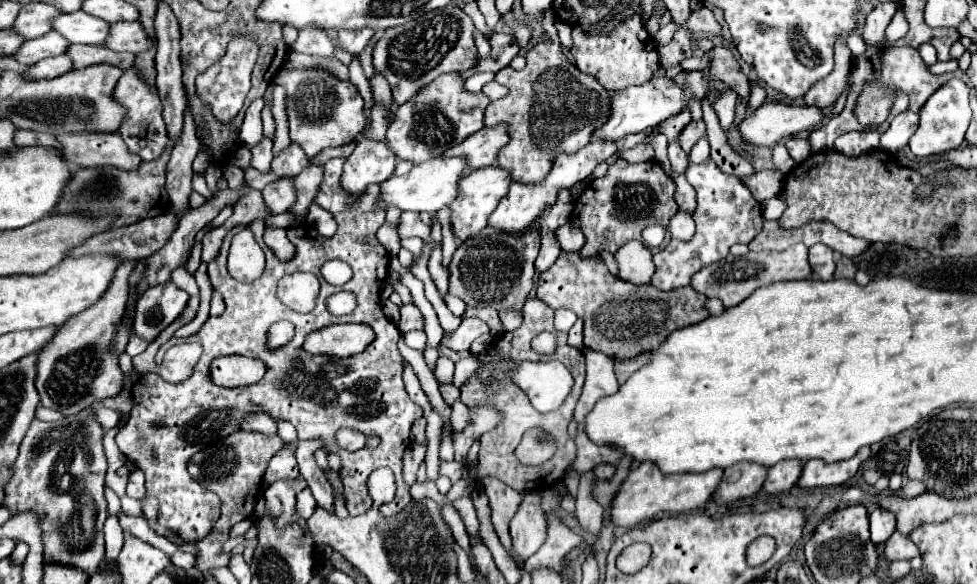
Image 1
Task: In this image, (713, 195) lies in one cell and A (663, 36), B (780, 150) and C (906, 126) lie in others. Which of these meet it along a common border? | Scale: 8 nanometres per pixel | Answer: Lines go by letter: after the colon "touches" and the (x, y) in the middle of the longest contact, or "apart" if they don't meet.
A: apart
B: apart
C: apart

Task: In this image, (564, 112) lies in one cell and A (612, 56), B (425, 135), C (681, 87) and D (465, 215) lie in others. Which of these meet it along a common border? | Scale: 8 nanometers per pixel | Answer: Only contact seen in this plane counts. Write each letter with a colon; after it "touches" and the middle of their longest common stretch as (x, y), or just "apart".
A: touches (594, 77)
B: touches (484, 114)
C: touches (607, 117)
D: touches (504, 170)

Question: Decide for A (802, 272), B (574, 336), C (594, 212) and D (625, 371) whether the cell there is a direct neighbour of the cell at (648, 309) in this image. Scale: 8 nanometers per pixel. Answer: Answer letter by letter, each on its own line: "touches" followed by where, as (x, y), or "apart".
A: touches (698, 292)
B: touches (582, 331)
C: touches (586, 257)
D: touches (632, 356)

